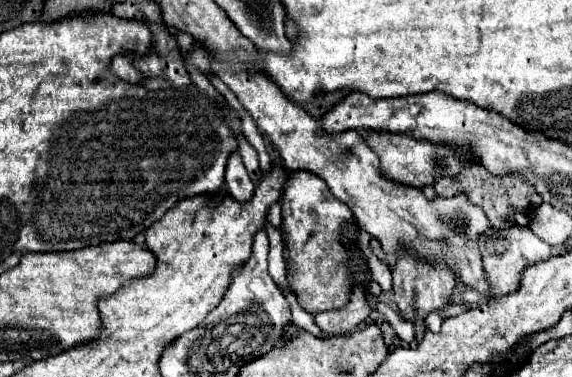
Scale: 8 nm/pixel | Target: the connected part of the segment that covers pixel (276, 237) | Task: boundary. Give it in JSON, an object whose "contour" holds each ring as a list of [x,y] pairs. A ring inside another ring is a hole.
{"contour":[[[266,229],[268,233],[268,239],[270,239],[270,253],[268,253],[268,271],[270,271],[270,277],[282,287],[282,289],[288,289],[286,287],[286,277],[284,277],[284,269],[286,269],[286,263],[284,263],[284,243],[282,243],[282,235],[280,235],[280,229]]]}

